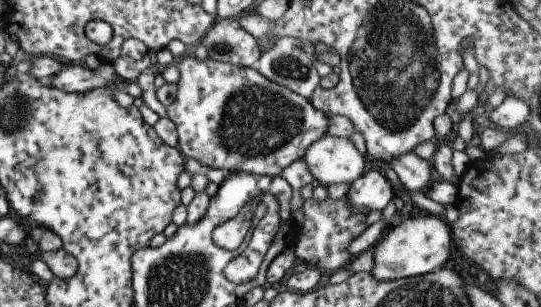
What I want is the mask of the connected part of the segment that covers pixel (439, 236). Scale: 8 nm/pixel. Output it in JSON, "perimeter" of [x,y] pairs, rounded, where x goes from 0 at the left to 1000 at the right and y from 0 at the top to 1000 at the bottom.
{"perimeter":[[[782,697],[719,743],[717,762],[686,808],[691,811],[691,873],[686,886],[695,912],[725,919],[780,899],[810,870],[821,870],[821,857],[828,850],[837,785],[832,730],[821,717],[821,704]]]}

